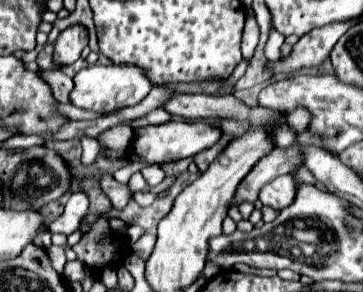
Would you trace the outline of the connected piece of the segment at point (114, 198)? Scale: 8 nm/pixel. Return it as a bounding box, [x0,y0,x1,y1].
[100,174,132,210]

